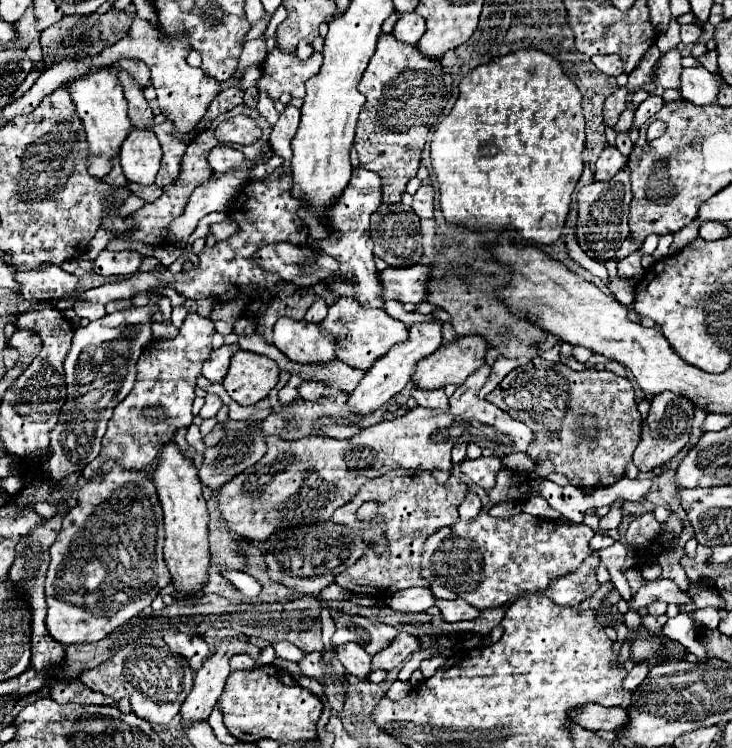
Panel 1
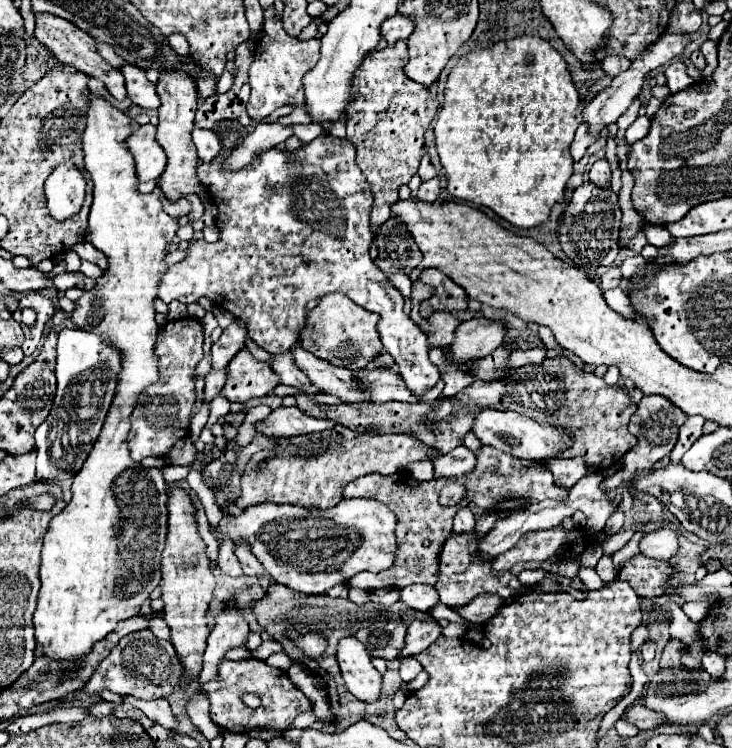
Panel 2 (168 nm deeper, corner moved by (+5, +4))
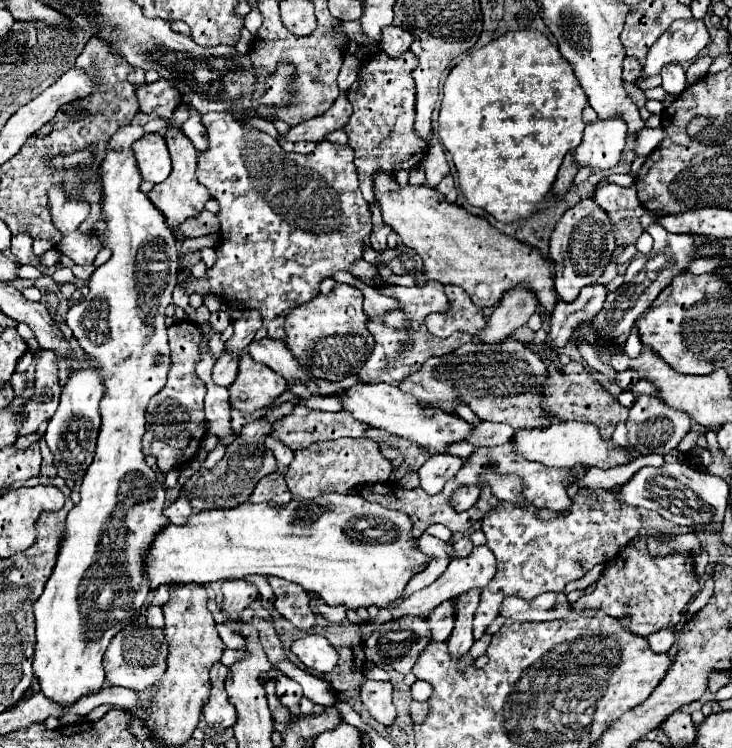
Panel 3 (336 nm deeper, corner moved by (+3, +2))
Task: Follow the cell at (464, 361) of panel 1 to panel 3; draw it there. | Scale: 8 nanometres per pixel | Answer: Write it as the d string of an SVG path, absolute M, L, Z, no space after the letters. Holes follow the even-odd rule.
M512 289L506 293L498 307L494 309L492 317L488 319L486 327L476 333L478 341L482 343L502 343L506 341L512 331L522 327L528 317L536 311L536 297L528 293L528 289Z

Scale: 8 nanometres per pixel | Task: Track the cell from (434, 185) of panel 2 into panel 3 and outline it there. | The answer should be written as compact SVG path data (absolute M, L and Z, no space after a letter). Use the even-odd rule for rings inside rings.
M446 175L442 181L440 181L440 185L436 187L436 191L446 199L446 201L450 201L450 203L454 203L456 201L456 189L454 189L454 179L450 177L450 175Z

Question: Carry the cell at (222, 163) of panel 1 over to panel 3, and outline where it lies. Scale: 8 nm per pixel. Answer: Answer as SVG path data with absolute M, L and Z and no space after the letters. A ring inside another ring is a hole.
M192 111L190 119L182 125L182 131L186 133L186 137L194 143L194 147L202 153L208 147L208 137L206 137L206 129L200 123L200 113Z

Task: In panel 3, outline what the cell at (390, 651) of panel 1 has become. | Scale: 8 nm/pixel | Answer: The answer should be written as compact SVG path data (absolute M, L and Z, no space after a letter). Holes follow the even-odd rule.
M450 601L438 605L428 617L426 623L430 625L430 641L446 641L452 627L454 627L454 609L450 605Z

